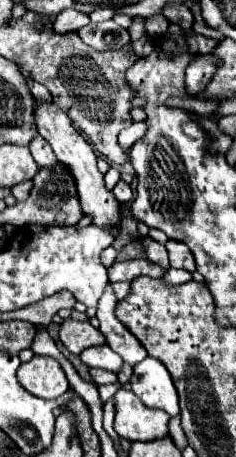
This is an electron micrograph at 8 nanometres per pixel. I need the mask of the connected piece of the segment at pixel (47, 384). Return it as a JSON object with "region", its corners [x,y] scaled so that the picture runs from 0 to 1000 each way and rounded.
{"region":[[[140,779],[123,792],[89,796],[72,810],[81,840],[191,875],[233,875],[292,853],[292,836],[250,792],[208,779]]]}

